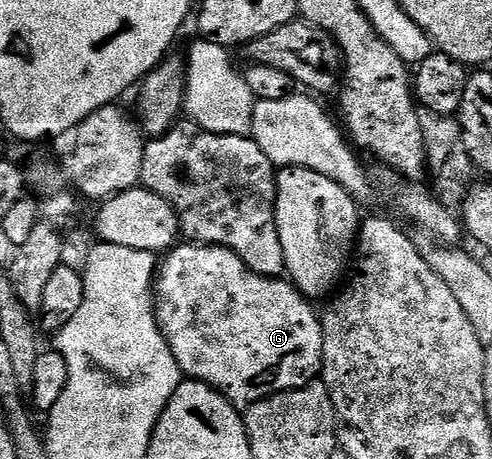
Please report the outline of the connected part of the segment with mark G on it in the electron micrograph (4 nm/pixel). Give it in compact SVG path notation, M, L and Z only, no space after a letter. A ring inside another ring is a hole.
M180 243L167 250L156 270L154 304L156 322L181 374L217 389L241 411L276 393L306 387L321 376L324 336L317 310L316 313L312 310L313 302L291 280L263 277L250 271L232 249L221 245Z

